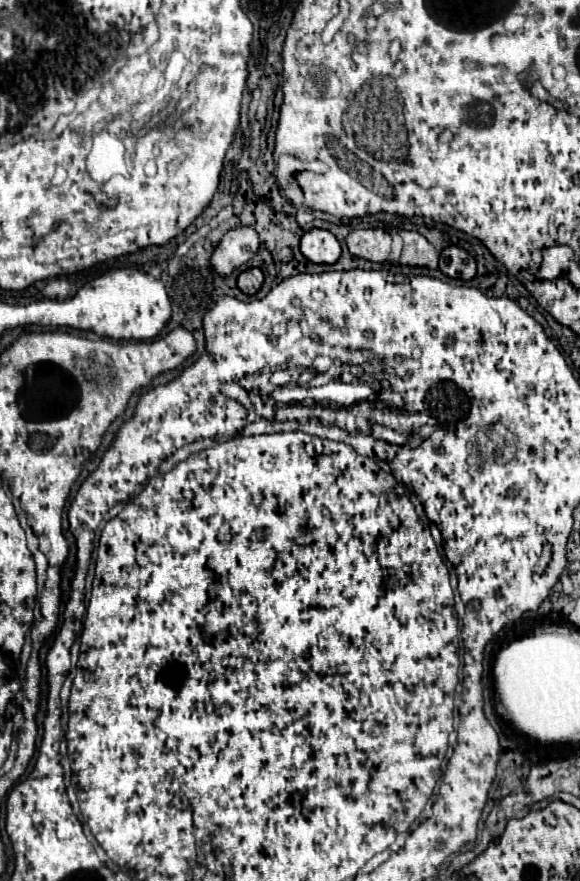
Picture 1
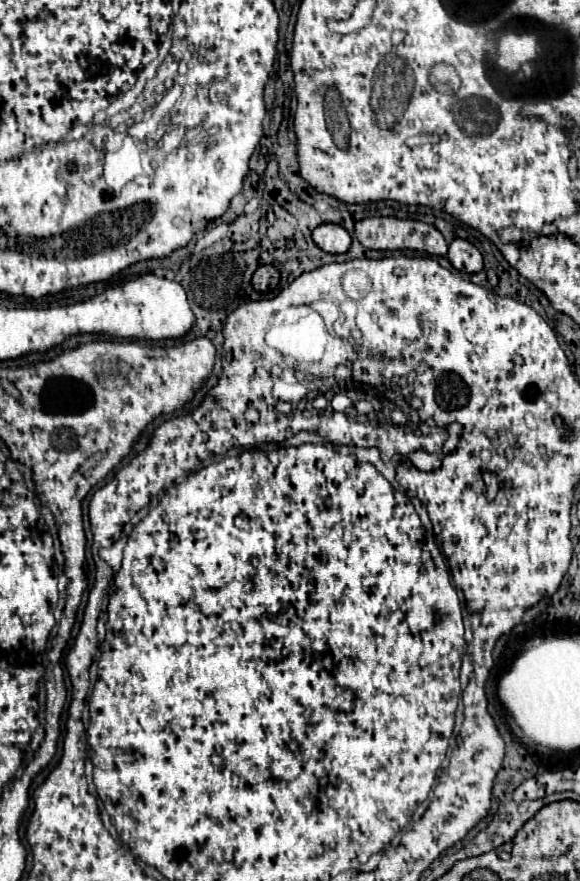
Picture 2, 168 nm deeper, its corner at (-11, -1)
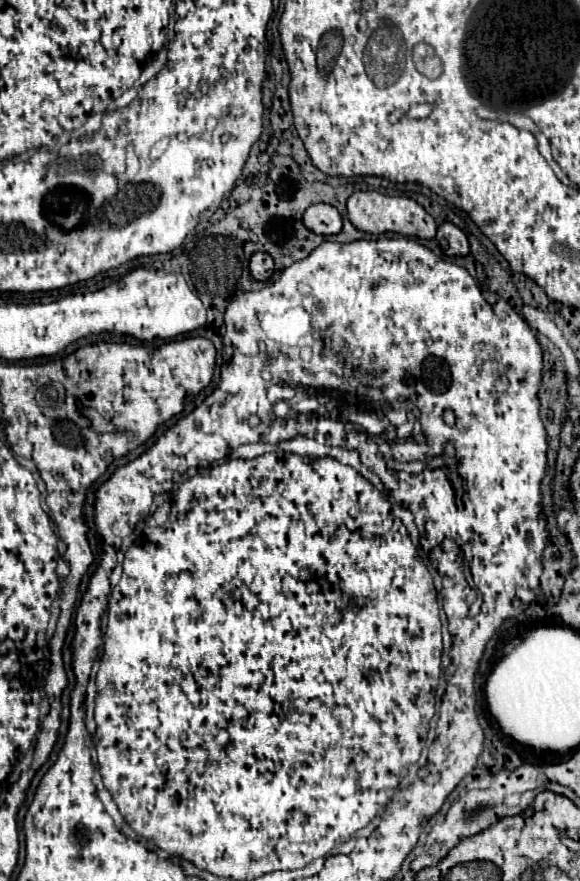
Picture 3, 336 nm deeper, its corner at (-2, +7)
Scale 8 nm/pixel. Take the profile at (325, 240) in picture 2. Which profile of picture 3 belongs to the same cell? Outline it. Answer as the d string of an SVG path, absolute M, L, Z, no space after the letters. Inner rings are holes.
M318 203L306 209L304 225L318 235L336 235L342 231L342 217L332 205Z

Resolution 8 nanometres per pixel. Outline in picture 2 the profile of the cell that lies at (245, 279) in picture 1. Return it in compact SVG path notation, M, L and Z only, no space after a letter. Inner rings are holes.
M261 265L253 273L253 287L261 293L267 293L267 291L275 289L277 283L279 283L279 271L273 265Z

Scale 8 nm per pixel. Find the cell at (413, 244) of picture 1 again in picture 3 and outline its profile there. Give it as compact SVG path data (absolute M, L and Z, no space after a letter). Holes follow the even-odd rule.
M376 191L354 193L348 199L348 217L358 231L372 233L372 235L400 233L400 235L418 237L418 239L434 239L434 235L436 235L434 219L424 211L422 205L418 205L416 201L406 199L406 197L388 197L388 195L382 195Z

